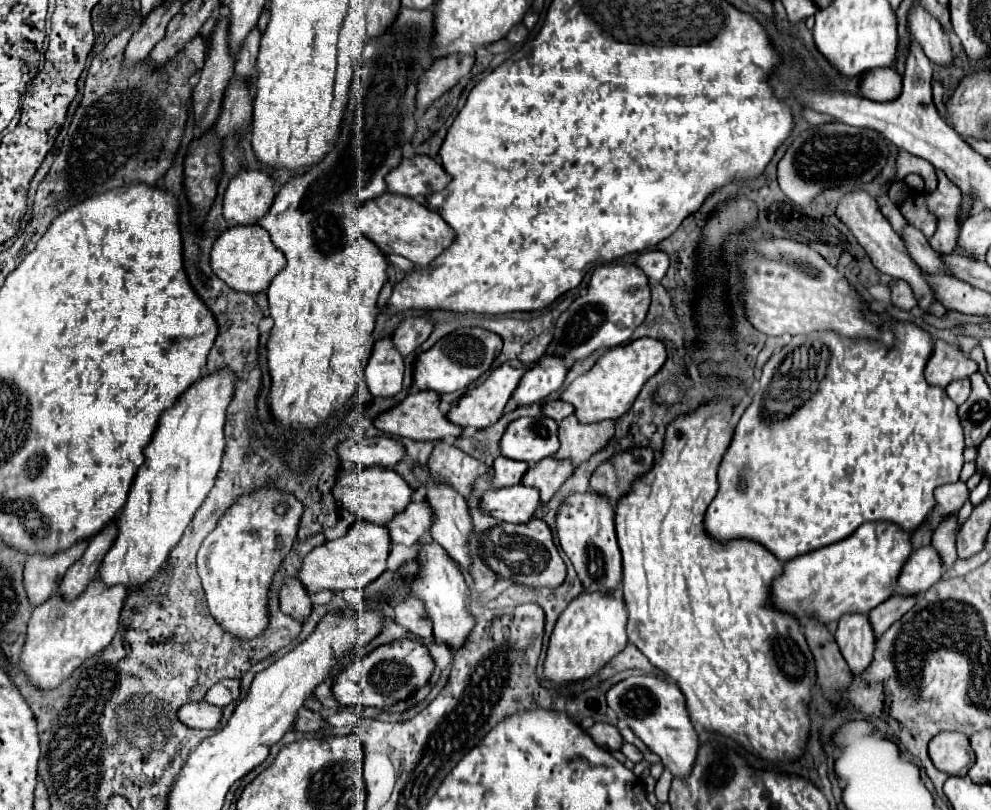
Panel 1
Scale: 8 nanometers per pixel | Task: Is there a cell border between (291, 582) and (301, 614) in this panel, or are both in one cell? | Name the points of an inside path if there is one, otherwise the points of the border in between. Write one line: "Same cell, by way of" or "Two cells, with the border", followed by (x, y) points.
Same cell, by way of (296, 598)

